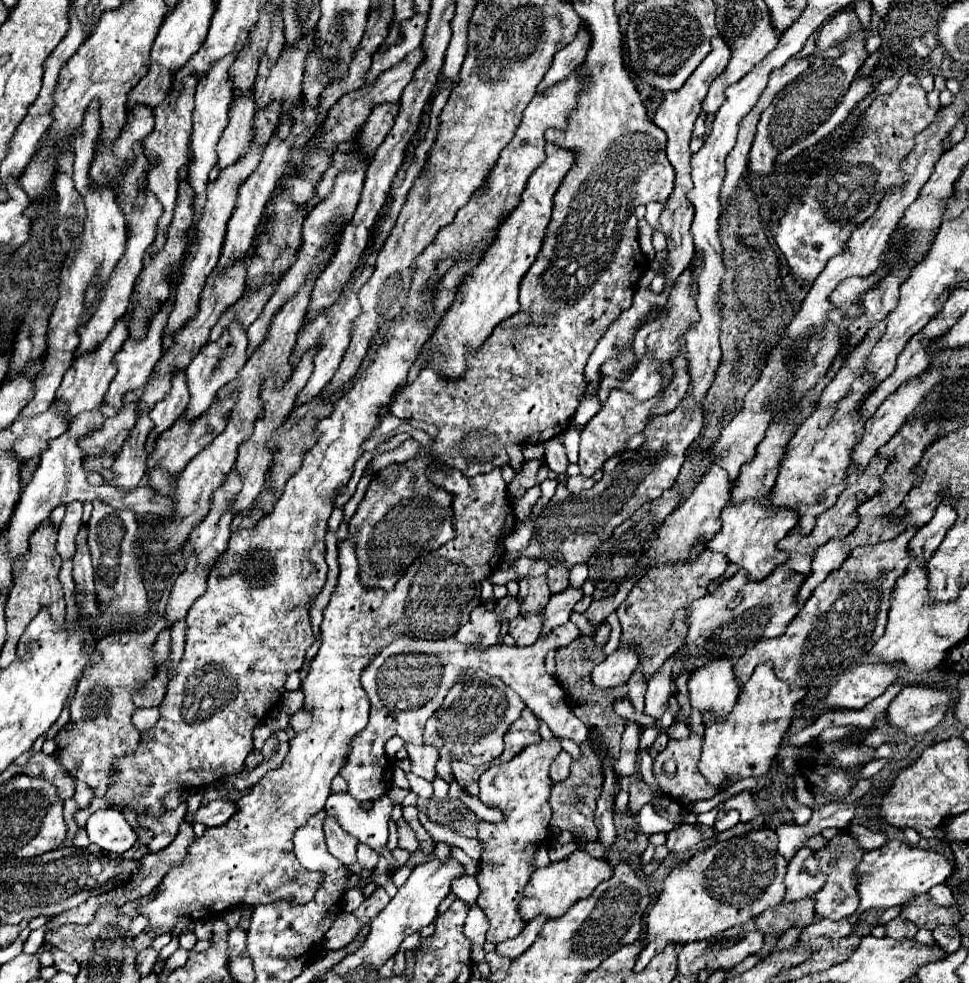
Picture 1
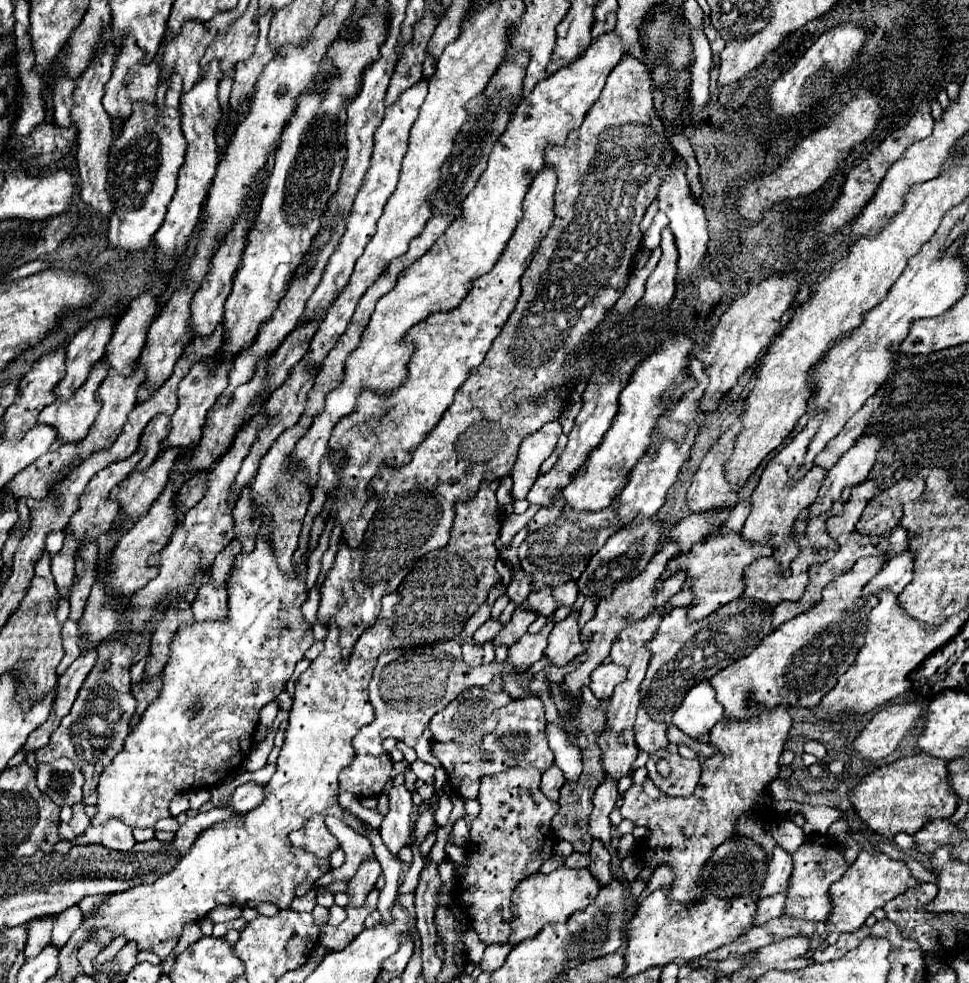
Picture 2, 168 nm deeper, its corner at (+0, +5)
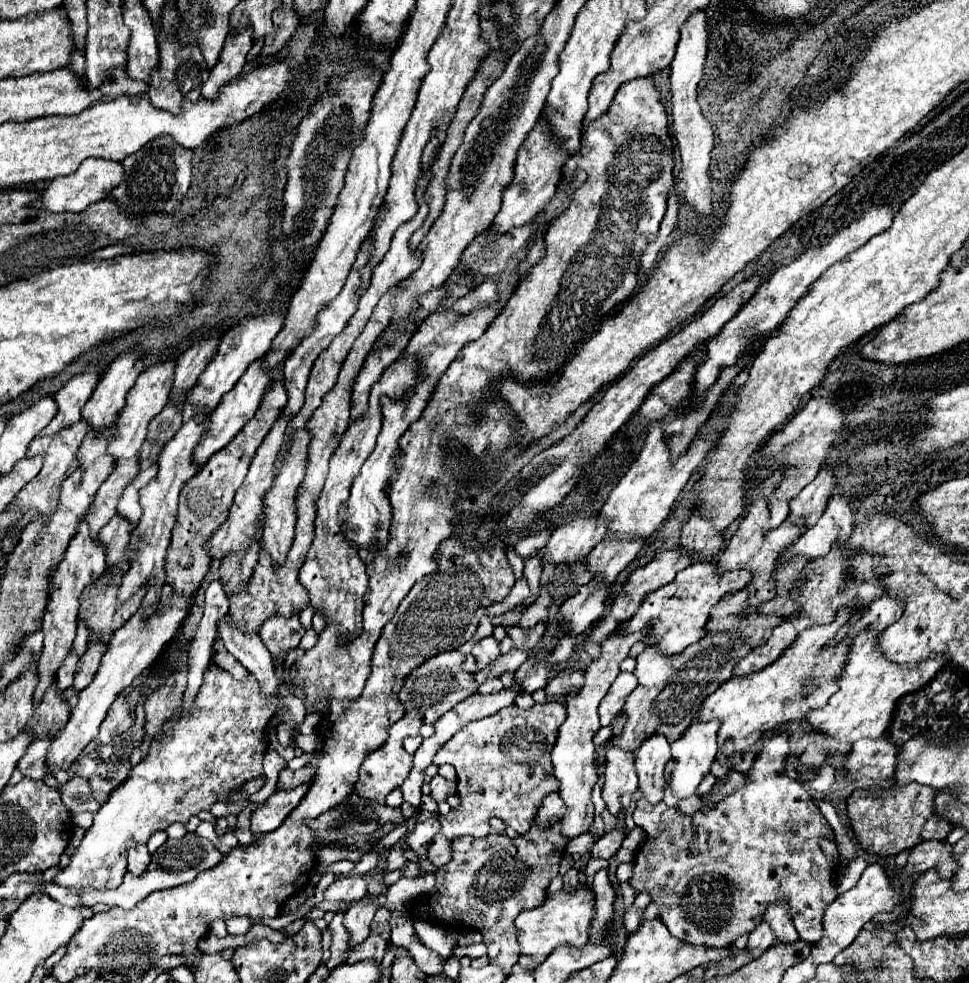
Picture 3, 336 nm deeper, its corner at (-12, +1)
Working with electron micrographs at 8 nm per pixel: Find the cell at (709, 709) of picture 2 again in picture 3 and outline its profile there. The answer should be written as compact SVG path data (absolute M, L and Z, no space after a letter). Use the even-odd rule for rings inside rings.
M718 719L694 721L680 739L672 741L672 757L678 761L672 771L672 791L678 799L694 795L702 777L710 771L716 757Z

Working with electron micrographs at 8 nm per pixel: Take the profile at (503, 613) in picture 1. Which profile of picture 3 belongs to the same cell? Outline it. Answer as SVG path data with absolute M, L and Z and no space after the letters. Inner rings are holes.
M494 635L484 637L474 645L470 655L466 655L466 671L478 673L486 665L490 665L498 655L500 655L500 641Z

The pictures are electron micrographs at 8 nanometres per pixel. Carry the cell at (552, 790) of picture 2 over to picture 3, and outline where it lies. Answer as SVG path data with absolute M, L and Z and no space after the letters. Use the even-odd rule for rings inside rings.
M558 793L546 795L542 799L542 807L540 807L540 813L538 813L538 823L542 827L544 825L550 825L550 821L558 821L564 813L566 813L566 805L562 803L560 795Z

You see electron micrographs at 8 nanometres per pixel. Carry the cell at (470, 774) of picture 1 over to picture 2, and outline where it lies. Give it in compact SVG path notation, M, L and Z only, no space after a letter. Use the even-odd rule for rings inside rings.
M532 695L526 699L514 699L506 707L498 709L496 729L490 735L484 735L478 747L432 741L430 753L440 761L440 765L448 773L448 781L454 785L454 793L459 793L464 799L477 799L480 779L486 775L490 777L510 767L536 767L542 773L552 767L554 755L548 749L544 727L544 705L538 697Z

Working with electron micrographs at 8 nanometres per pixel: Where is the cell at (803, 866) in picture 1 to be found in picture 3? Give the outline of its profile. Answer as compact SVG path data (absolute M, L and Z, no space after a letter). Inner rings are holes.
M762 921L752 933L750 933L750 939L748 939L748 949L754 953L754 955L760 955L762 951L766 951L770 945L774 943L774 931L770 929L770 925L766 921Z

